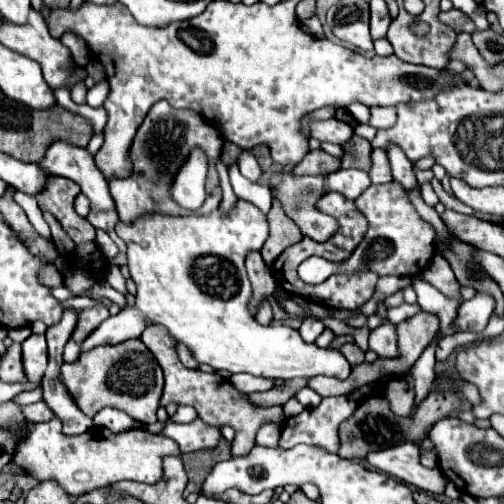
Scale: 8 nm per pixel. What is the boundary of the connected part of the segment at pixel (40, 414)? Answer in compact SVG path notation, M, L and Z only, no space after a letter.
M36 402L30 406L22 406L20 412L26 418L26 424L36 424L36 422L48 422L54 418L52 410L48 410L48 406L44 402Z

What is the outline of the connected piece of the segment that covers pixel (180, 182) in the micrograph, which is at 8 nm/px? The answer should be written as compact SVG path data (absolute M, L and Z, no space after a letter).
M196 148L190 158L180 168L170 194L186 210L198 210L204 204L204 180L206 180L208 160L200 148Z

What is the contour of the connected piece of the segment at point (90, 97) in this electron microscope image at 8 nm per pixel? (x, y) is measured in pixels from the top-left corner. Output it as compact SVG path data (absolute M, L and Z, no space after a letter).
M102 80L102 82L96 84L92 90L88 90L88 94L86 94L86 104L92 106L92 108L98 108L98 106L104 104L106 96L108 96L108 82Z

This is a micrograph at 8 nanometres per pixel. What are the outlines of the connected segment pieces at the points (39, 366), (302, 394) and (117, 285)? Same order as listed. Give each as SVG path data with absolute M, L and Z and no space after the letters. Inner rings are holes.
M32 334L22 342L22 366L30 382L40 382L48 364L48 348L44 334Z
M302 388L302 390L296 394L296 398L298 398L298 402L300 402L302 406L318 406L320 400L322 400L312 388Z
M112 265L108 268L106 273L106 281L114 290L118 290L120 294L128 294L128 288L126 288L126 280L122 276L120 268L118 266Z

